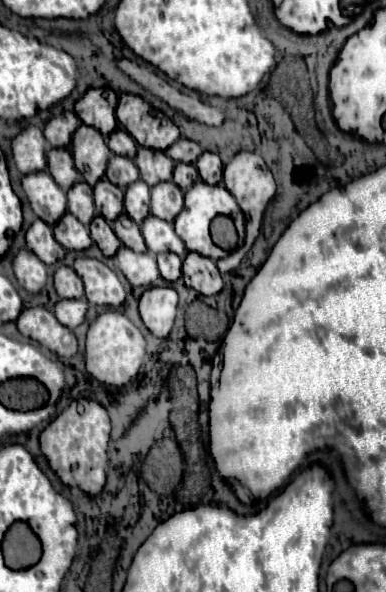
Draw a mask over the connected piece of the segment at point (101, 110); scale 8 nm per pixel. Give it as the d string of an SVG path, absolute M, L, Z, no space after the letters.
M99 87L99 89L87 89L85 95L75 103L77 117L99 129L103 135L113 133L117 129L115 119L115 107L117 107L117 95L111 87Z

